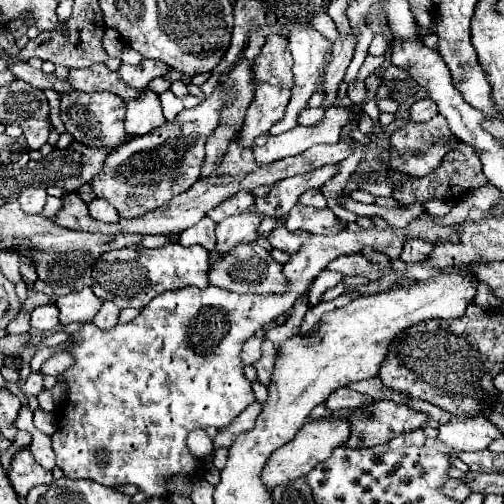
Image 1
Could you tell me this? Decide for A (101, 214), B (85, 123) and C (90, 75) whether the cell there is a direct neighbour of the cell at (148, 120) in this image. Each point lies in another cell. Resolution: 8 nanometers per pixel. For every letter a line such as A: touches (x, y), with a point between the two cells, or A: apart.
A: apart
B: touches (123, 118)
C: touches (133, 97)

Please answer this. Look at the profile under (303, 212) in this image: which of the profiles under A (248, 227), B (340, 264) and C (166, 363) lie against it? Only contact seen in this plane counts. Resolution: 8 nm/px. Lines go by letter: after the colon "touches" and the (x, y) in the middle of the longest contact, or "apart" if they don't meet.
A: apart
B: apart
C: touches (327, 234)

